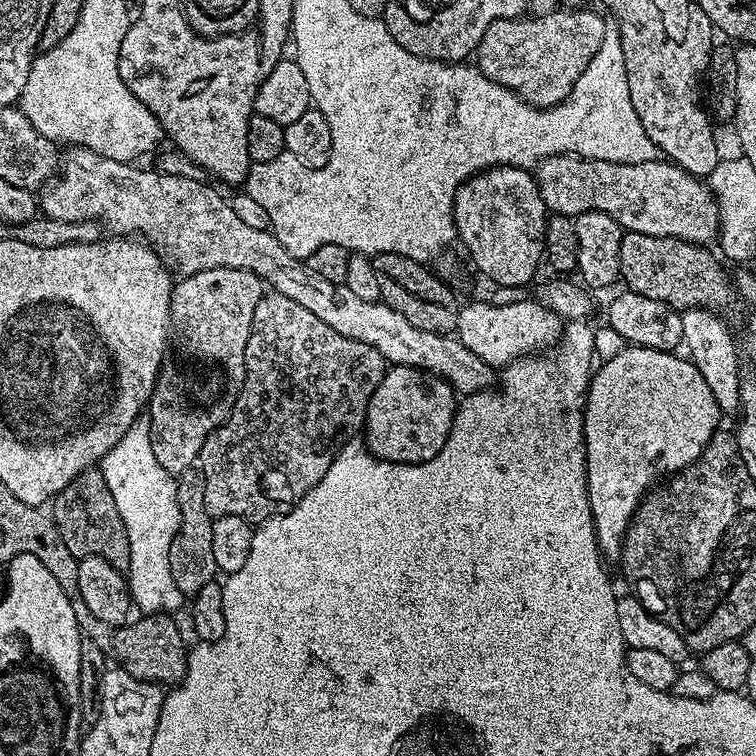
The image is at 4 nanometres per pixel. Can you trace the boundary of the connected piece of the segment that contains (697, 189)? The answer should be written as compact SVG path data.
M548 156L535 165L534 175L549 213L557 216L578 217L585 214L603 214L618 222L625 232L650 234L658 238L685 240L691 244L711 245L717 239L719 208L712 191L703 179L691 176L687 167L661 158L650 162L619 164L605 160L591 160L585 156Z

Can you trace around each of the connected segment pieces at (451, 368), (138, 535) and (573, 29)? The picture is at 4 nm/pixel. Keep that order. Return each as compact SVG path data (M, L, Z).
M72 146L66 152L68 153L65 156L63 153L59 161L55 177L44 185L38 196L38 208L45 217L60 222L97 221L107 231L108 228L112 231L109 233L119 234L124 238L135 236L143 238L164 259L165 264L171 266L177 273L180 271L181 277L215 268L250 270L271 291L282 294L286 298L294 298L298 306L306 306L310 314L322 318L322 322L326 322L326 326L332 327L333 330L338 330L342 338L354 338L354 342L366 342L366 346L374 346L374 350L378 350L378 354L382 354L382 358L389 365L401 364L411 368L423 368L425 372L432 372L447 380L460 394L483 392L493 387L493 365L482 362L478 354L466 350L460 339L453 338L451 335L439 336L430 334L426 330L418 330L418 326L410 326L410 322L406 322L406 318L402 318L398 310L386 306L380 300L365 302L355 296L354 290L350 290L347 283L326 282L326 278L314 274L314 270L310 270L305 261L294 258L294 254L290 254L290 250L286 250L286 246L282 246L282 242L278 242L278 238L273 236L267 227L255 228L246 220L248 218L235 212L231 203L228 200L224 201L219 187L211 188L204 180L162 174L151 167L135 168L135 163L104 158L88 148Z
M147 419L136 420L118 438L118 446L110 450L103 461L103 473L108 479L110 494L114 494L114 506L118 506L118 514L122 514L122 522L126 526L128 535L128 549L130 550L130 566L127 575L152 576L156 572L156 560L152 556L160 556L160 572L164 580L128 580L128 593L132 596L133 605L144 614L172 614L180 603L185 603L186 597L174 586L170 577L170 542L174 534L180 529L180 511L178 510L178 490L176 489L176 476L164 469L162 462L154 458L154 449L150 447L150 430Z
M587 7L559 11L548 12L545 16L495 20L490 30L482 34L482 42L475 50L475 67L486 78L506 86L535 108L561 104L570 90L574 90L574 82L578 82L582 70L590 66L590 58L598 54L605 17L588 12Z

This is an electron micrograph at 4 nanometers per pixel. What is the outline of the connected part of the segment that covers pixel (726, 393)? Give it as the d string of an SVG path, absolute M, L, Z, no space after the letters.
M686 308L680 312L682 318L682 338L684 339L683 347L688 348L686 351L687 359L691 360L693 366L698 370L698 374L702 374L702 378L706 378L706 386L710 386L710 390L714 394L714 398L718 402L721 413L735 413L740 406L740 377L742 375L742 360L738 355L738 340L732 337L732 332L728 329L726 321L720 318L721 313L711 308Z

